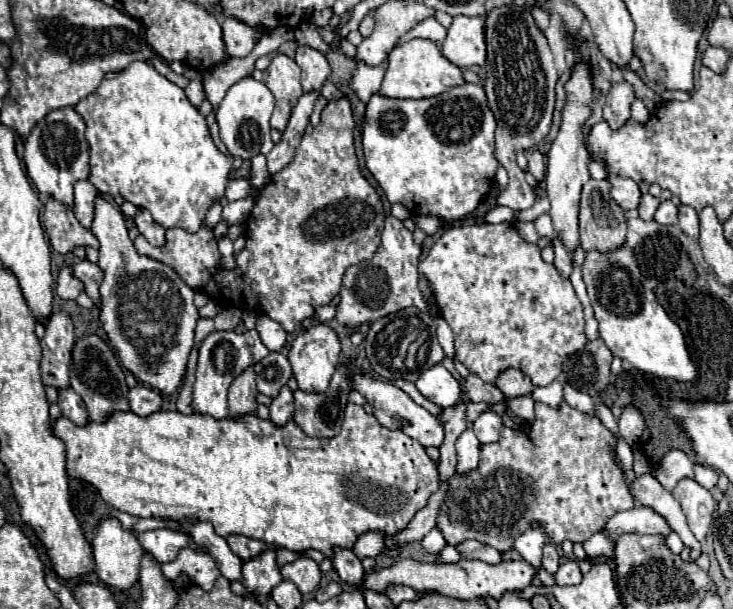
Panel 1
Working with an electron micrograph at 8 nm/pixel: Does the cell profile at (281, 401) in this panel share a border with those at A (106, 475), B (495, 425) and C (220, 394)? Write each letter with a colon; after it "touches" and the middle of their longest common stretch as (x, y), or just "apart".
A: touches (279, 424)
B: apart
C: apart

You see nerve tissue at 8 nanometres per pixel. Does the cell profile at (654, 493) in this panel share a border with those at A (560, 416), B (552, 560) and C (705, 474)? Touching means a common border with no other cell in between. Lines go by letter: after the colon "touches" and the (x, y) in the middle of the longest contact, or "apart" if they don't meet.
A: touches (630, 492)
B: apart
C: apart

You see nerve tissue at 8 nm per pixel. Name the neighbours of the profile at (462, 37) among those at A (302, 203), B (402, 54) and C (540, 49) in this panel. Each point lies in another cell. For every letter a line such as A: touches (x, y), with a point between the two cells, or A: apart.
A: apart
B: touches (447, 58)
C: touches (485, 40)

